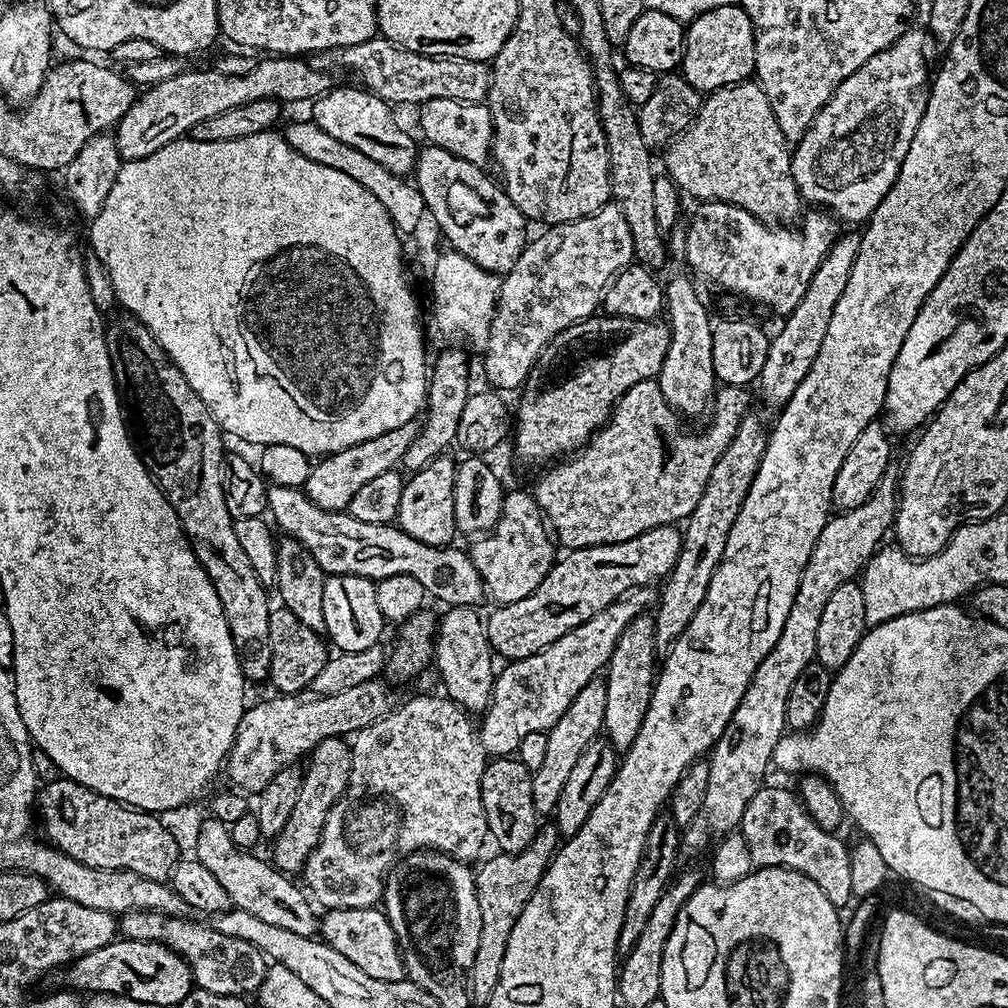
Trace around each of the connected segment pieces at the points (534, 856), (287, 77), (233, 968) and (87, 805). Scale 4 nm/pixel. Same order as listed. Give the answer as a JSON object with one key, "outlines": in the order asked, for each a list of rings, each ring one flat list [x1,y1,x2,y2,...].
{"outlines":[[[541,827,536,836,521,852,500,852,492,856,479,869,475,869,478,910,482,910,482,934,478,934,478,951,474,953,474,966,468,971,470,1000,473,1005,487,1005,494,986,498,986,498,974,502,974,502,958,506,958,506,942,514,930,514,922,522,914,526,902,534,894,548,863,556,855,562,837,555,827]],[[269,55,260,58,249,72,236,72,227,76,216,68,189,67,182,74,174,74,174,78,166,78,164,82,149,84,137,95,135,102,122,114,122,118,114,127,116,145,120,151,121,161,141,160,166,146,170,142,187,137,198,122,206,122,206,118,214,118,214,114,223,114,226,110,234,110,234,106,246,106,246,102,258,102,258,98,270,98,287,102,287,100,315,101,318,96,325,96,334,87,333,73,325,70,308,58]],[[132,911,121,915,118,924,127,939,149,940,173,948,191,964,193,985,210,990,210,994,242,997,247,997,248,992,256,994,270,967,264,953,250,942,219,933,207,923,195,924,192,918,167,916,154,911]],[[67,778,51,779,38,796,38,820,44,823,47,843,55,846,72,859,84,863,86,867,104,868,105,870,126,870,140,874,142,878,168,882,172,872,182,859,177,842,169,831,159,822,158,815,144,812,140,808,129,808,114,798,106,798,86,786]]]}

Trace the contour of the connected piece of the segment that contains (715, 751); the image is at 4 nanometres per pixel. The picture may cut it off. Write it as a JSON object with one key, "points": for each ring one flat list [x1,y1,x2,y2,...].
{"points":[[892,474,884,476,874,494,866,498,862,506,836,514,840,516,833,515,826,522,822,534,818,534,818,542,814,542,814,550,810,550,810,558,800,575,790,614,786,614,786,626,782,626,782,634,778,642,774,642,774,650,770,650,770,654,762,658,758,670,754,670,754,678,750,678,750,686,746,686,746,694,742,694,738,710,734,710,722,738,718,738,712,747,708,760,710,780,706,798,702,810,698,810,698,818,694,818,689,828,683,829,684,848,696,852,713,843,715,832,728,834,739,829,746,806,760,788,765,787,764,775,768,768,773,767,772,751,786,734,786,702,790,698,790,686,794,686,794,682,798,682,798,674,802,674,802,670,816,660,816,639,822,609,834,595,834,590,838,590,842,582,856,580,863,573,864,565,876,555,882,544,880,539,887,532,889,535,893,527,897,499,897,477]]}

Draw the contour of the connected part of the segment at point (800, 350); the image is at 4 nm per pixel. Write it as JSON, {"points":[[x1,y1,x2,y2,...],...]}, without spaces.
{"points":[[848,232,837,235,834,246,822,258,818,270,814,270,814,278,810,278,810,286,806,286,806,294,802,294,798,306,789,316,783,317,776,336,771,337,766,354,766,363,760,371,758,387,760,396,773,410,783,408,786,402,798,390,802,378,810,374,810,366,814,366,814,358,818,358,818,350,822,346,822,338,826,338,826,329,830,326,830,317,834,314,834,306,838,306,838,298,842,298,842,290,846,290,846,282,850,282,850,270,854,270,854,262,858,258,860,236]]}

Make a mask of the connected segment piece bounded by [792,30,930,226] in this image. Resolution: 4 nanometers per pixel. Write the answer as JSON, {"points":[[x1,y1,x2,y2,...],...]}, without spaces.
{"points":[[909,30,902,33,890,47,874,54,866,66,854,70,854,74,850,74,850,78,846,78,838,90,834,90,826,106,818,110,806,134,795,141,792,148,792,173,800,195,807,203,809,200,812,206,819,206,835,214,841,221,849,220,860,226,880,205,882,198,886,198,910,150,910,142,924,113,924,103,928,100,928,92,920,92,920,87,924,83,925,87,930,80,930,72,928,76,928,68,924,65,925,33,921,32]]}

